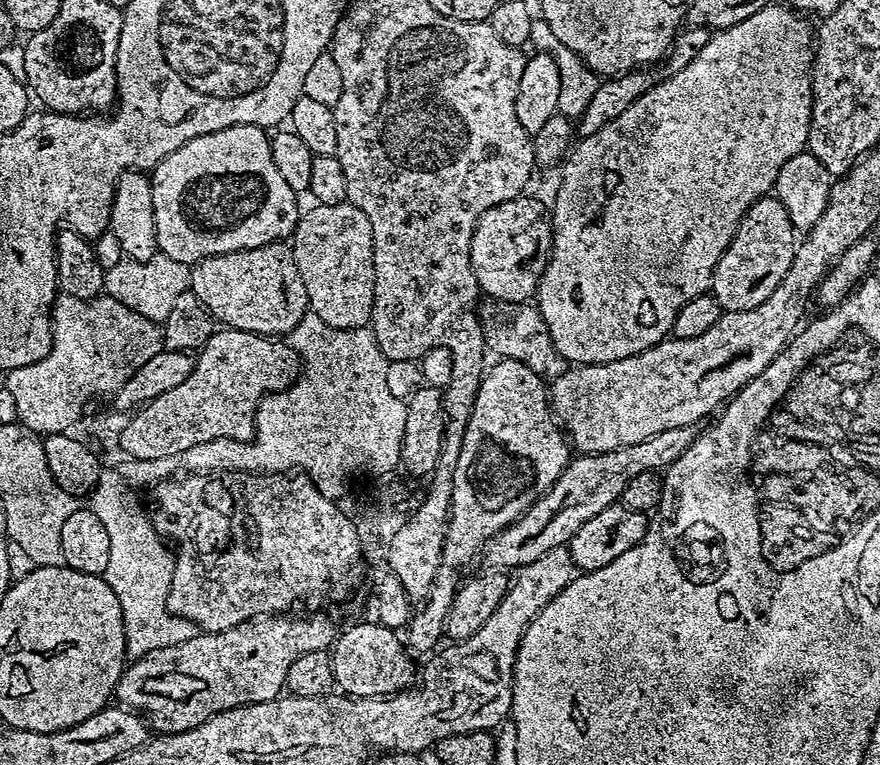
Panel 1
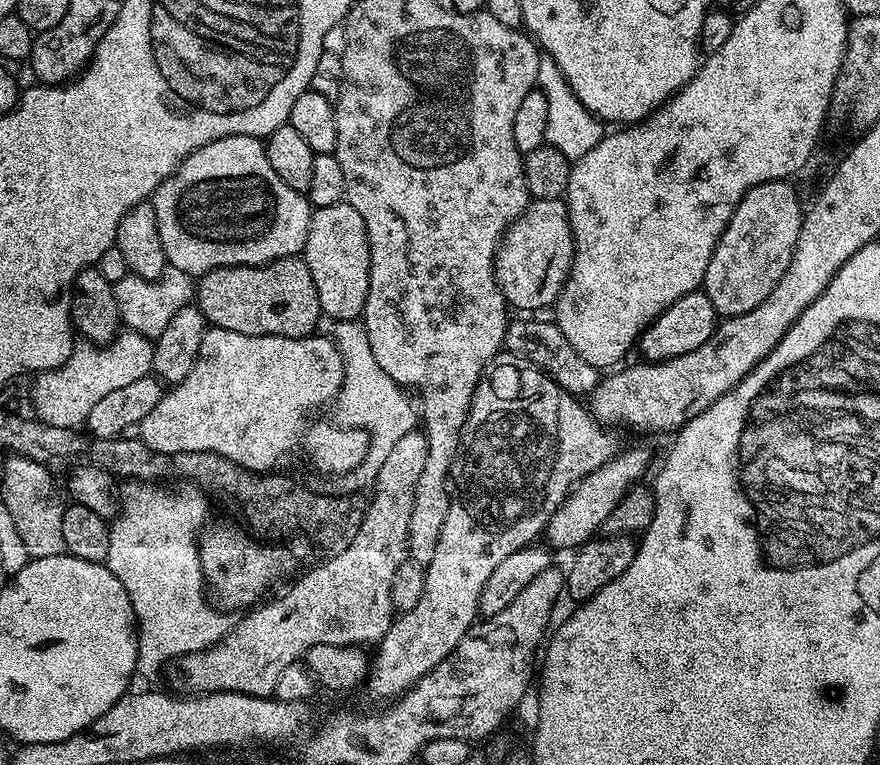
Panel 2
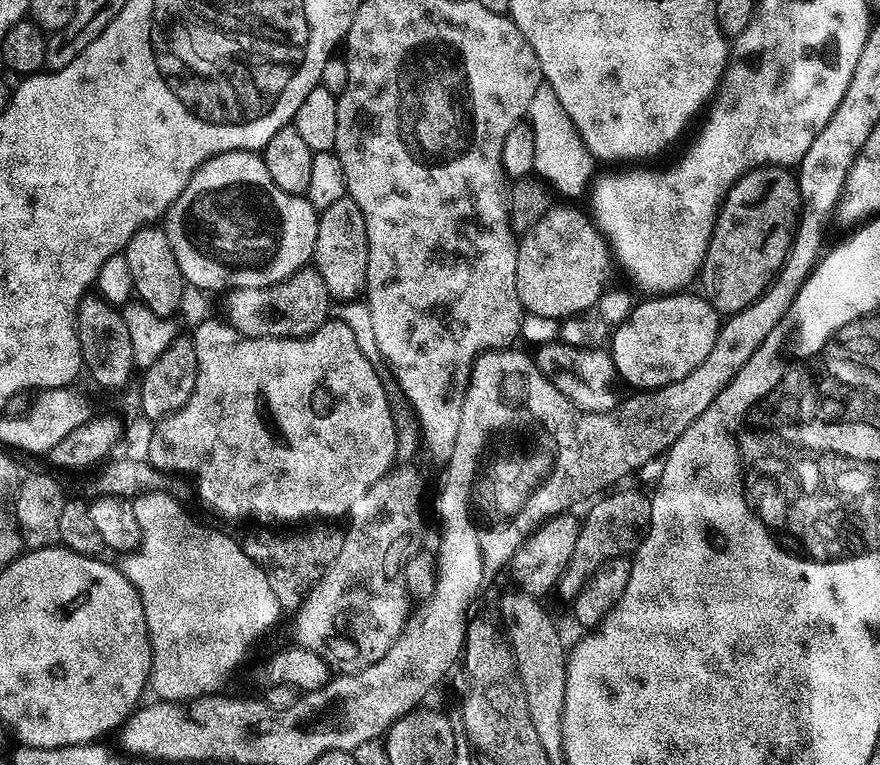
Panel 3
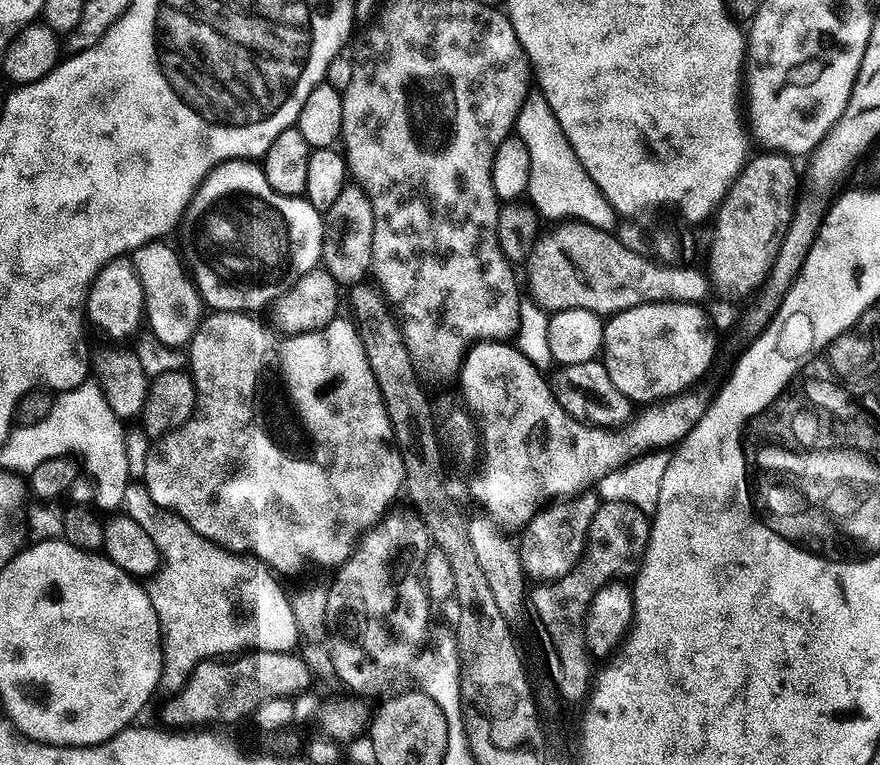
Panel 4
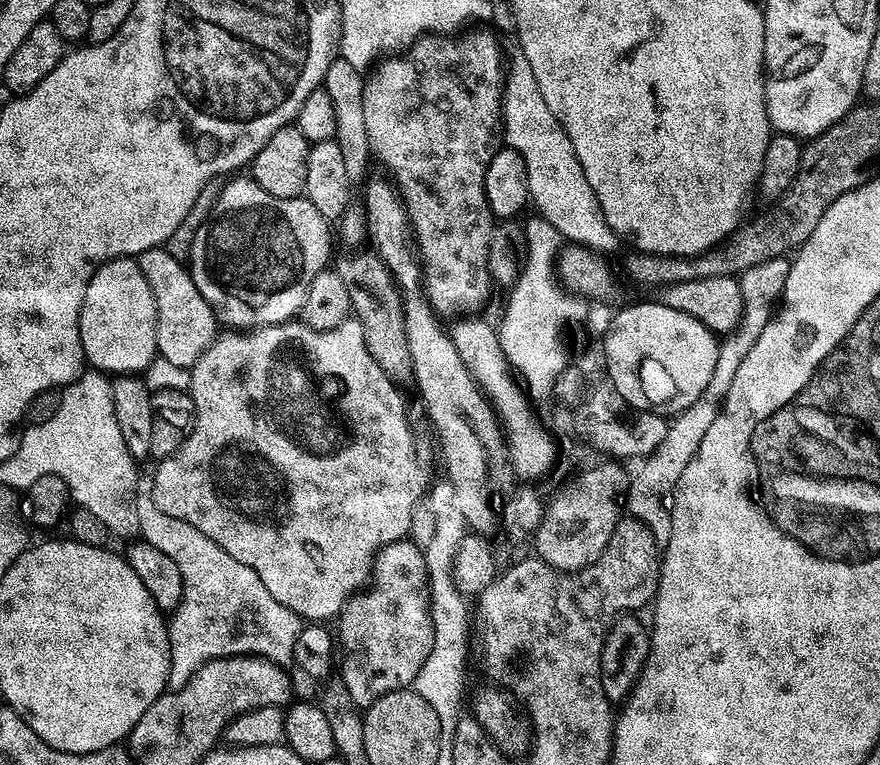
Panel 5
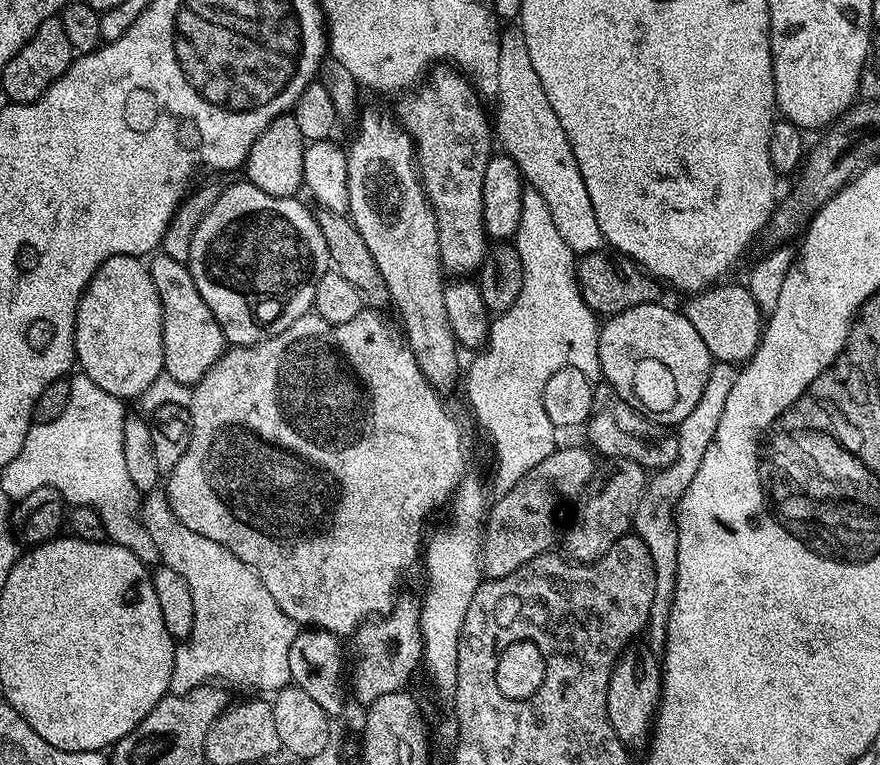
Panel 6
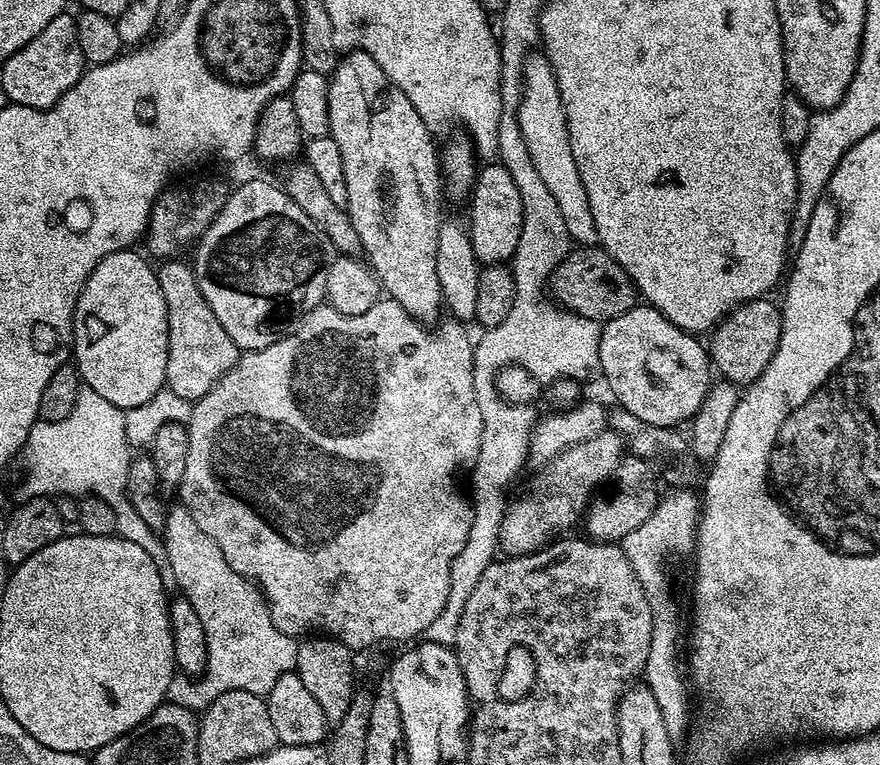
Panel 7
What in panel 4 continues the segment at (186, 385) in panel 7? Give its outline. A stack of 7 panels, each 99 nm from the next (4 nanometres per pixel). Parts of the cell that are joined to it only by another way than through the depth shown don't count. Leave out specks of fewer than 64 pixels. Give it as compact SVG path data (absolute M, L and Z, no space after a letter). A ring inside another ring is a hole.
M163 239L151 240L131 253L130 259L138 274L138 282L142 282L147 329L156 339L172 348L180 348L187 345L196 333L196 327L202 319L202 301L193 277L186 271L181 253L164 243L168 242Z

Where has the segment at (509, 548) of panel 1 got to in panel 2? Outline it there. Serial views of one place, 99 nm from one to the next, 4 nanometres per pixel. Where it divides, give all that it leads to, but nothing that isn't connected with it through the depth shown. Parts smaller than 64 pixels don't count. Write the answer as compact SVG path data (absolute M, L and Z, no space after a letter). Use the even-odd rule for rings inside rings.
M627 448L617 452L614 458L610 458L610 462L598 466L598 470L578 481L560 503L558 510L554 510L546 529L546 537L548 536L554 547L576 550L587 540L593 539L603 529L606 518L610 518L614 506L618 506L618 502L627 494L628 489L643 481L640 479L652 460L652 452L648 448Z

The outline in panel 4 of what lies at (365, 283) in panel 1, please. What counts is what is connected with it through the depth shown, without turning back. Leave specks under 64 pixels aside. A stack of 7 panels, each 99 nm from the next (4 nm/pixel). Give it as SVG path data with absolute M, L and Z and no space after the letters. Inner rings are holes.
M356 184L345 185L338 199L324 214L324 242L321 261L337 285L361 283L372 263L373 208L365 192Z

